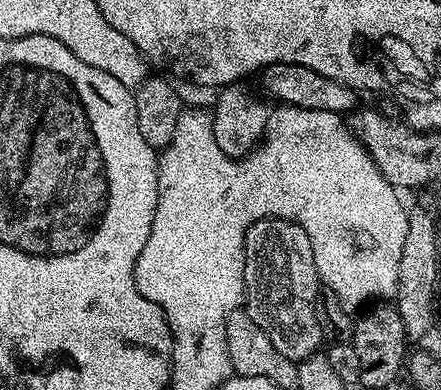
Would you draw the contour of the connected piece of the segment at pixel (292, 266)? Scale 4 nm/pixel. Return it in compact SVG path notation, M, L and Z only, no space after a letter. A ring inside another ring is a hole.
M260 219L245 234L244 310L271 337L283 357L300 361L322 350L323 336L315 313L319 280L307 233L286 219Z

